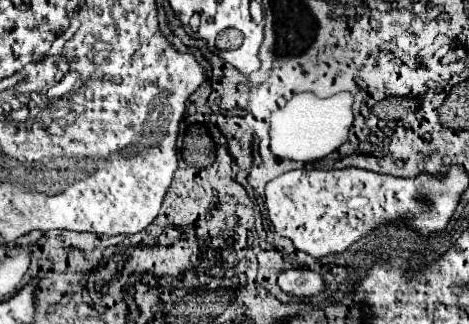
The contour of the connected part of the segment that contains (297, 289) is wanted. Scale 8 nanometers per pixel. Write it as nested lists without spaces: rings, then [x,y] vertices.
[[[295,268],[295,270],[285,270],[277,278],[279,288],[295,298],[313,298],[319,296],[327,290],[327,282],[319,272],[313,272],[309,268]]]

